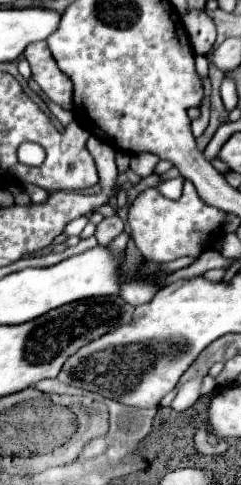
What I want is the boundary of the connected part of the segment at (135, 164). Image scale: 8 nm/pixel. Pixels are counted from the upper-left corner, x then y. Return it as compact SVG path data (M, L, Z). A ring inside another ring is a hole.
M139 153L139 155L131 155L131 167L129 169L143 179L143 177L149 177L153 173L157 163L159 163L157 155L153 155L153 153Z

